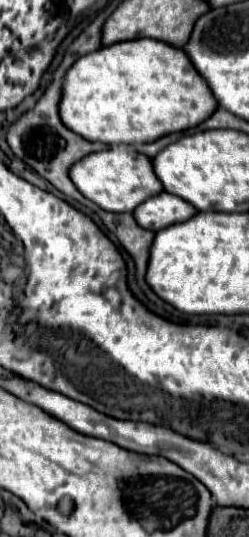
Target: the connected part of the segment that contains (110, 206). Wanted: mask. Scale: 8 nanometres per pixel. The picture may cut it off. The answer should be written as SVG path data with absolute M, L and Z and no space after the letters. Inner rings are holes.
M125 146L99 150L77 160L69 168L69 178L87 200L107 212L133 212L151 194L159 194L163 190L159 180L155 180L155 172L151 172L151 160Z

